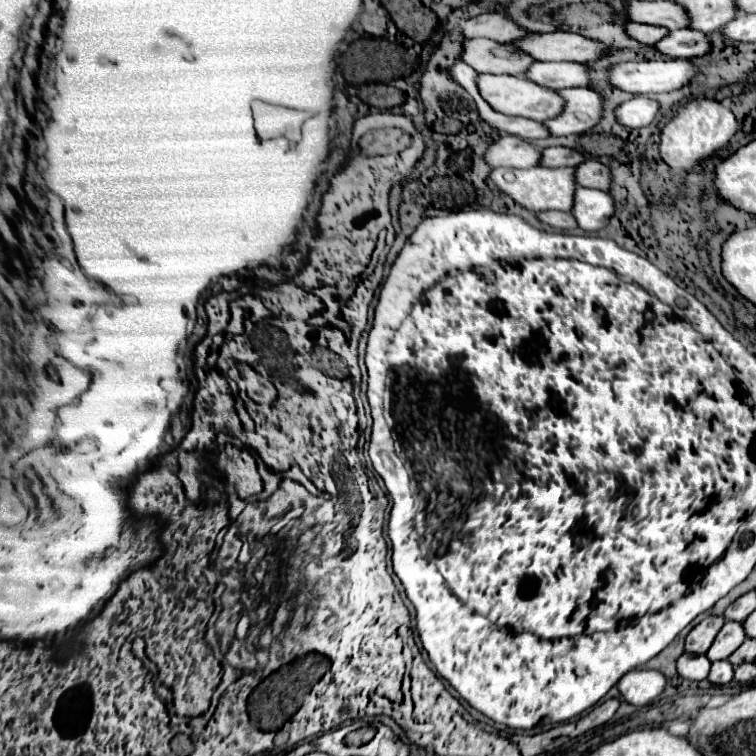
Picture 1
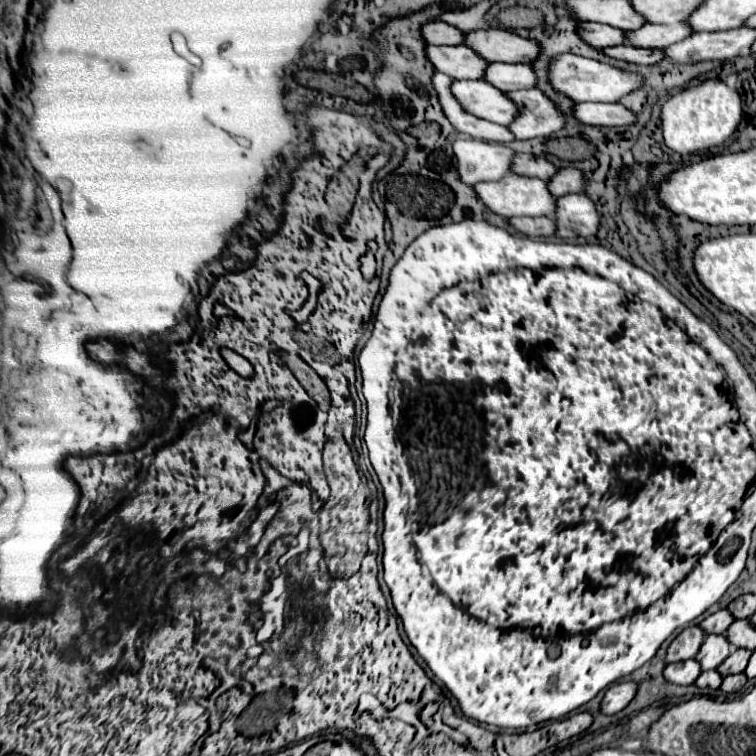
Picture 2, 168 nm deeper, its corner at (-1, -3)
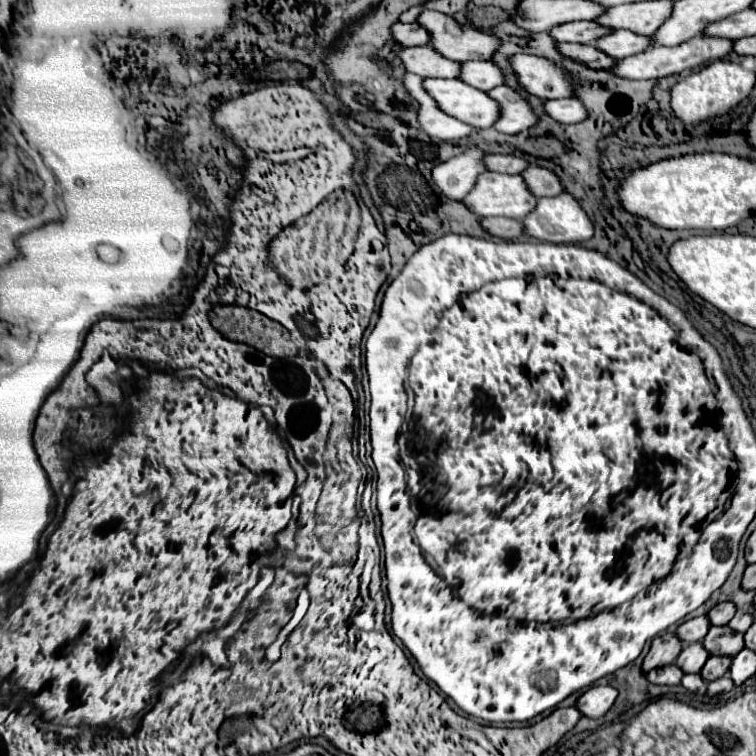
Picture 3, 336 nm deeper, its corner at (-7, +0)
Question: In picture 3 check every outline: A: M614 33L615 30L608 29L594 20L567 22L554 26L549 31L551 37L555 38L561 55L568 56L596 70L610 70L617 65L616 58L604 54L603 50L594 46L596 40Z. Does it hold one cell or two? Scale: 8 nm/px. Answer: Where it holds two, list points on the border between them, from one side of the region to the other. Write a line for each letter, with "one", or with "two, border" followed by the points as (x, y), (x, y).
A: two, border (557, 43), (566, 41), (593, 44)

